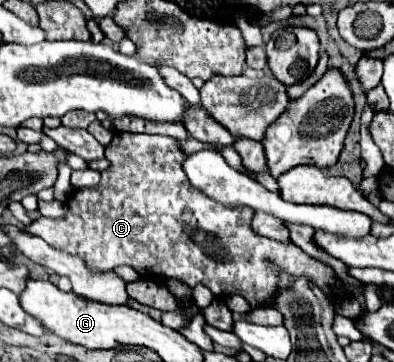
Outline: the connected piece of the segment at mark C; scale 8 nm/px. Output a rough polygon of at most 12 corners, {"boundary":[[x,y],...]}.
{"boundary":[[115,134],[97,188],[25,230],[95,270],[273,306],[341,280],[195,190],[175,138]]}

